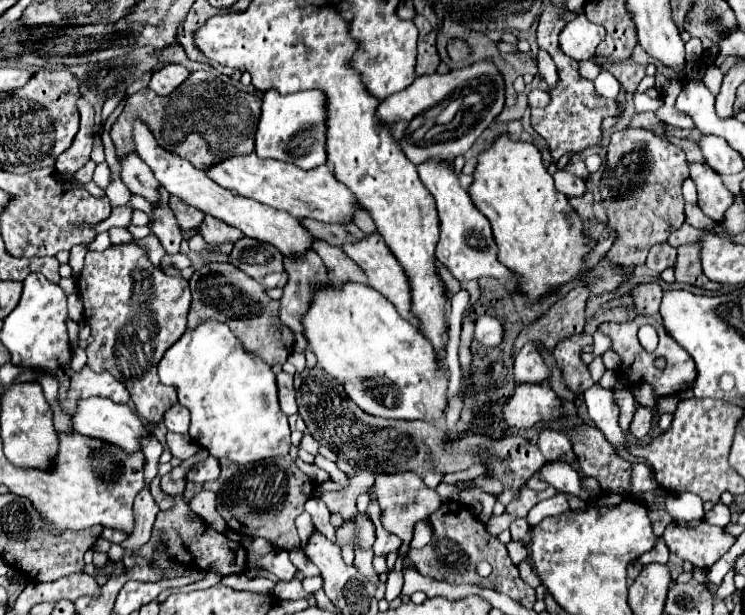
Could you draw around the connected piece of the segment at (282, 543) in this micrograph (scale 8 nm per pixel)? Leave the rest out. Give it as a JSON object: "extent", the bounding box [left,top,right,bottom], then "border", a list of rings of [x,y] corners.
{"extent":[184,455,314,551],"border":[[[286,455],[282,459],[266,459],[250,465],[238,465],[230,459],[220,459],[220,467],[222,473],[216,481],[188,483],[184,497],[192,499],[200,491],[210,489],[218,499],[218,513],[238,535],[264,537],[276,549],[300,551],[300,539],[294,527],[294,519],[304,511],[302,505],[310,497],[314,483],[296,467],[294,459]]]}

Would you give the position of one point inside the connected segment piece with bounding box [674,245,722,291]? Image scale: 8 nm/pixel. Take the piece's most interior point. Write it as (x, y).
(688, 269)

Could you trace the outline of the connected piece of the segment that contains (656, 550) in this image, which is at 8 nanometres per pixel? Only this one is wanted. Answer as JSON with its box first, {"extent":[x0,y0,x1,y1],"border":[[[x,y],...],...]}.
{"extent":[638,539,668,565],"border":[[[662,539],[656,541],[656,545],[652,547],[652,551],[644,553],[640,559],[638,559],[642,565],[648,565],[648,563],[668,563],[668,547],[664,545]]]}

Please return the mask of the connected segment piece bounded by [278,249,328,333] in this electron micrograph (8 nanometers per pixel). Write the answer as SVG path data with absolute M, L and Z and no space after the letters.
M306 251L304 255L284 257L284 269L288 273L288 283L280 299L280 321L294 333L302 333L302 311L310 305L310 291L318 285L328 285L328 275L322 259L316 251Z

